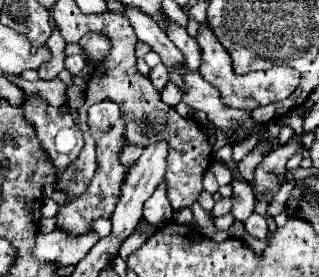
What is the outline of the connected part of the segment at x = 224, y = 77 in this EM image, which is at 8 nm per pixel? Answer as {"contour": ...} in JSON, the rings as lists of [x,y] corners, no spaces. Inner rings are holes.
{"contour":[[[208,22],[200,24],[200,30],[196,34],[196,42],[198,42],[200,50],[202,50],[202,64],[198,68],[200,76],[204,76],[204,80],[208,80],[214,88],[218,88],[220,98],[230,108],[254,110],[256,106],[266,106],[266,104],[272,104],[272,102],[288,98],[298,86],[300,74],[294,68],[284,68],[284,66],[276,66],[276,68],[270,68],[266,72],[248,72],[244,76],[236,76],[232,72],[232,60],[228,60],[228,52],[216,40],[216,36],[214,36],[214,32],[212,32]]]}

